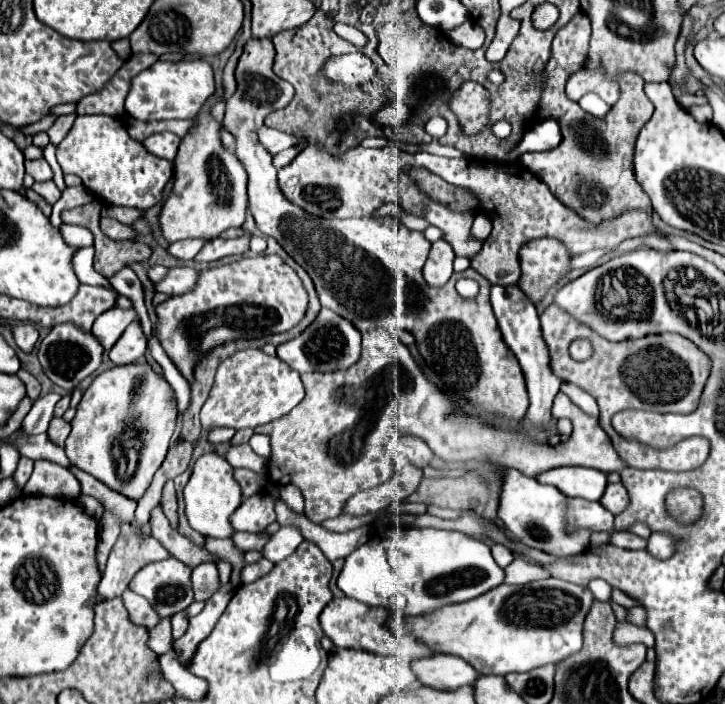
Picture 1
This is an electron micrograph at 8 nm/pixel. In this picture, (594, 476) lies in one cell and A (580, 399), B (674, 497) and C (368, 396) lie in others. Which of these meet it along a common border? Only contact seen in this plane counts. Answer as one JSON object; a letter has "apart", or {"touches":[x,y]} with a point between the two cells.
{"A":"apart","B":"apart","C":{"touches":[572,465]}}

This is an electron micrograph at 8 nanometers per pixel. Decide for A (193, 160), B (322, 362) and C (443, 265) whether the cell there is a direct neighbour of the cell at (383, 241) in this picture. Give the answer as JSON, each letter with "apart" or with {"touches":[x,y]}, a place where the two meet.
{"A":{"touches":[246,175]},"B":{"touches":[343,318]},"C":{"touches":[422,271]}}

